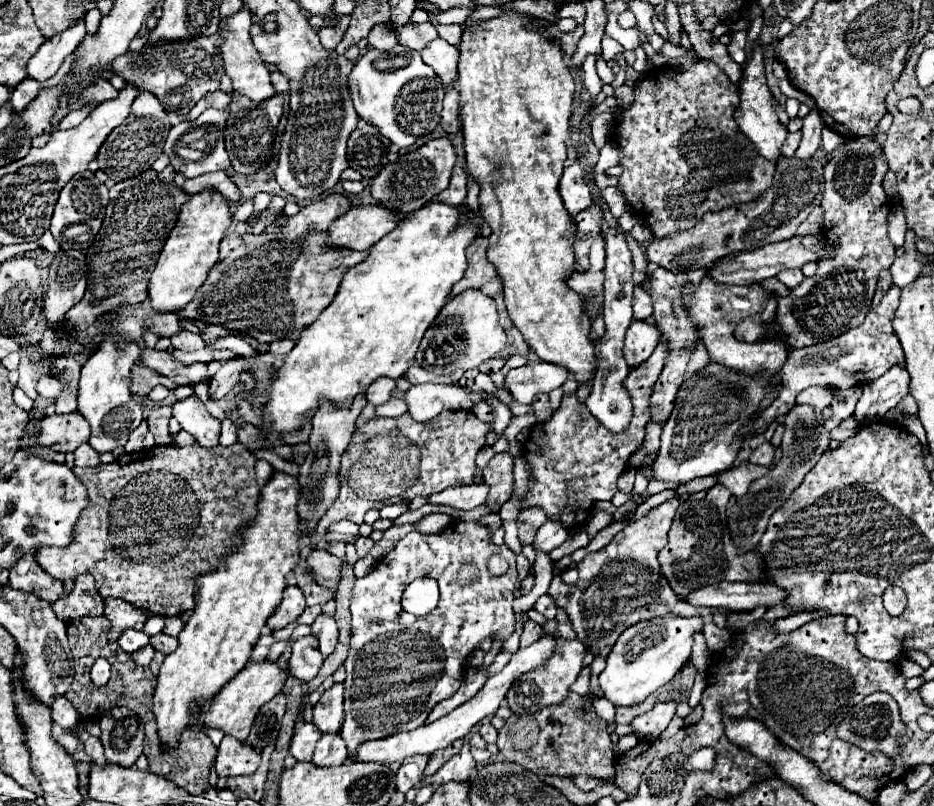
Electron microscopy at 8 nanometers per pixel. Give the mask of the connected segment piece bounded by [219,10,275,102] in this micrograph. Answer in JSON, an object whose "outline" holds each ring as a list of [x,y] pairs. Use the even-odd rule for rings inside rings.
{"outline":[[[239,10],[239,12],[231,14],[227,18],[227,22],[219,28],[219,36],[221,36],[219,48],[221,48],[223,62],[225,62],[225,72],[233,80],[235,92],[249,96],[253,102],[263,102],[263,100],[267,100],[269,96],[275,94],[275,88],[271,84],[271,78],[269,78],[265,64],[259,60],[259,54],[255,52],[255,48],[251,44],[249,28],[251,28],[251,12]]]}

